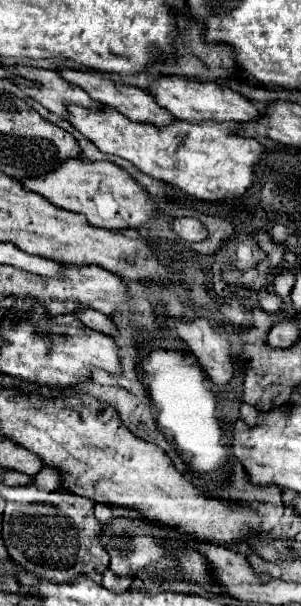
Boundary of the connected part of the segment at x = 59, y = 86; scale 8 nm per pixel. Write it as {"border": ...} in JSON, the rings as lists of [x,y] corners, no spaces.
{"border":[[[42,68],[36,70],[36,80],[42,84],[42,88],[28,90],[28,96],[46,106],[50,112],[58,114],[60,118],[70,118],[68,112],[70,104],[78,104],[82,108],[92,108],[92,110],[106,108],[104,104],[90,100],[90,96],[82,88],[66,82],[54,70],[42,70]]]}

